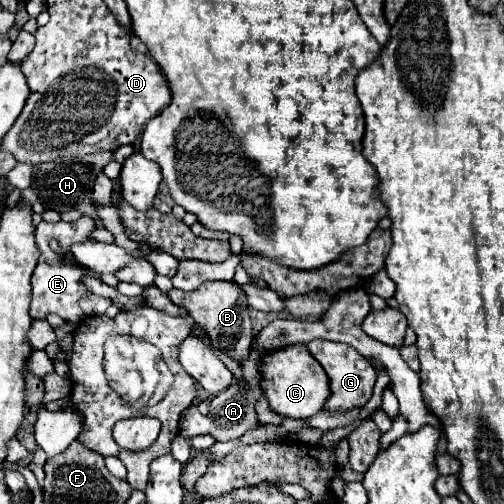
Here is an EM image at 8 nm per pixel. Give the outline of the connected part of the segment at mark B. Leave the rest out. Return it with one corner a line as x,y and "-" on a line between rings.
208,281
204,285
200,285
194,291
180,291
180,289
172,289
168,293
168,297
172,299
172,303
184,307
194,323
206,331
210,343
212,341
228,341
226,353
228,357
236,359
238,363
244,361
252,349
252,325
250,325
250,317
248,317
248,303
246,303
246,295
242,293
242,289
230,281

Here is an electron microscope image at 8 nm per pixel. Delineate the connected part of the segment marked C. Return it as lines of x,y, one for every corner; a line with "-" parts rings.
296,343
264,355
264,359
260,359
260,375
260,387
270,403
270,409
282,417
306,419
322,411
324,399
328,399
328,377
320,363
316,363
316,359
308,353
306,345

